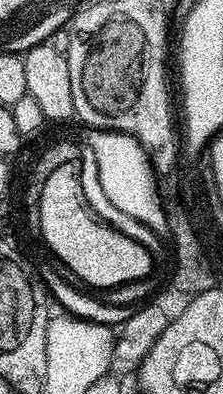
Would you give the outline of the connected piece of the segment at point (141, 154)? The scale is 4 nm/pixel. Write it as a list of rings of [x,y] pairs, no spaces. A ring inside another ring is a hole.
[[[86,130],[90,135],[90,146],[94,146],[94,154],[98,154],[98,166],[102,166],[102,183],[104,193],[112,204],[128,213],[141,224],[147,225],[159,236],[169,235],[169,224],[162,207],[161,196],[158,194],[157,180],[154,178],[154,167],[146,149],[132,136],[120,134],[117,130]]]

